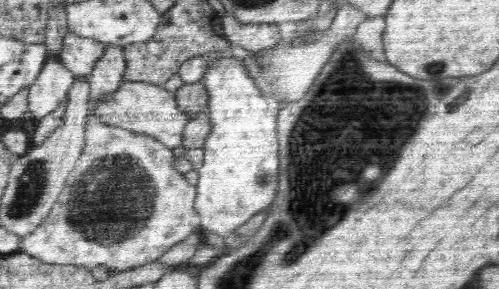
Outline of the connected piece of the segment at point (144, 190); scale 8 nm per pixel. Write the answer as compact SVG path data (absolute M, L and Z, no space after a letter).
M106 45L103 55L88 76L89 114L86 118L85 144L81 155L74 170L66 178L56 204L34 232L21 239L19 251L48 264L70 264L90 270L100 265L106 266L110 272L119 273L155 262L175 243L179 243L190 235L190 232L193 234L200 228L199 214L194 208L196 187L186 181L184 174L173 169L176 157L172 154L172 149L150 135L104 124L93 114L97 102L122 84L124 71L124 49L120 45Z

